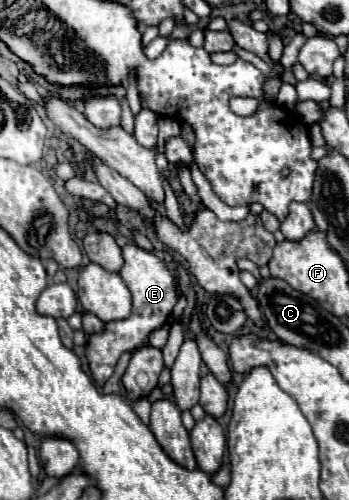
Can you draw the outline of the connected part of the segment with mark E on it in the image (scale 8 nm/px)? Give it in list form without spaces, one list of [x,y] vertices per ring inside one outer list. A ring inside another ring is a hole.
[[[134,244],[124,246],[122,254],[124,254],[124,266],[120,268],[120,276],[126,282],[128,290],[132,292],[132,312],[124,320],[106,322],[102,332],[88,336],[86,358],[90,362],[90,374],[98,386],[104,386],[104,382],[114,374],[114,366],[124,352],[136,352],[142,346],[146,346],[148,336],[168,322],[178,300],[174,276],[164,260],[160,260],[154,252],[142,250]]]

